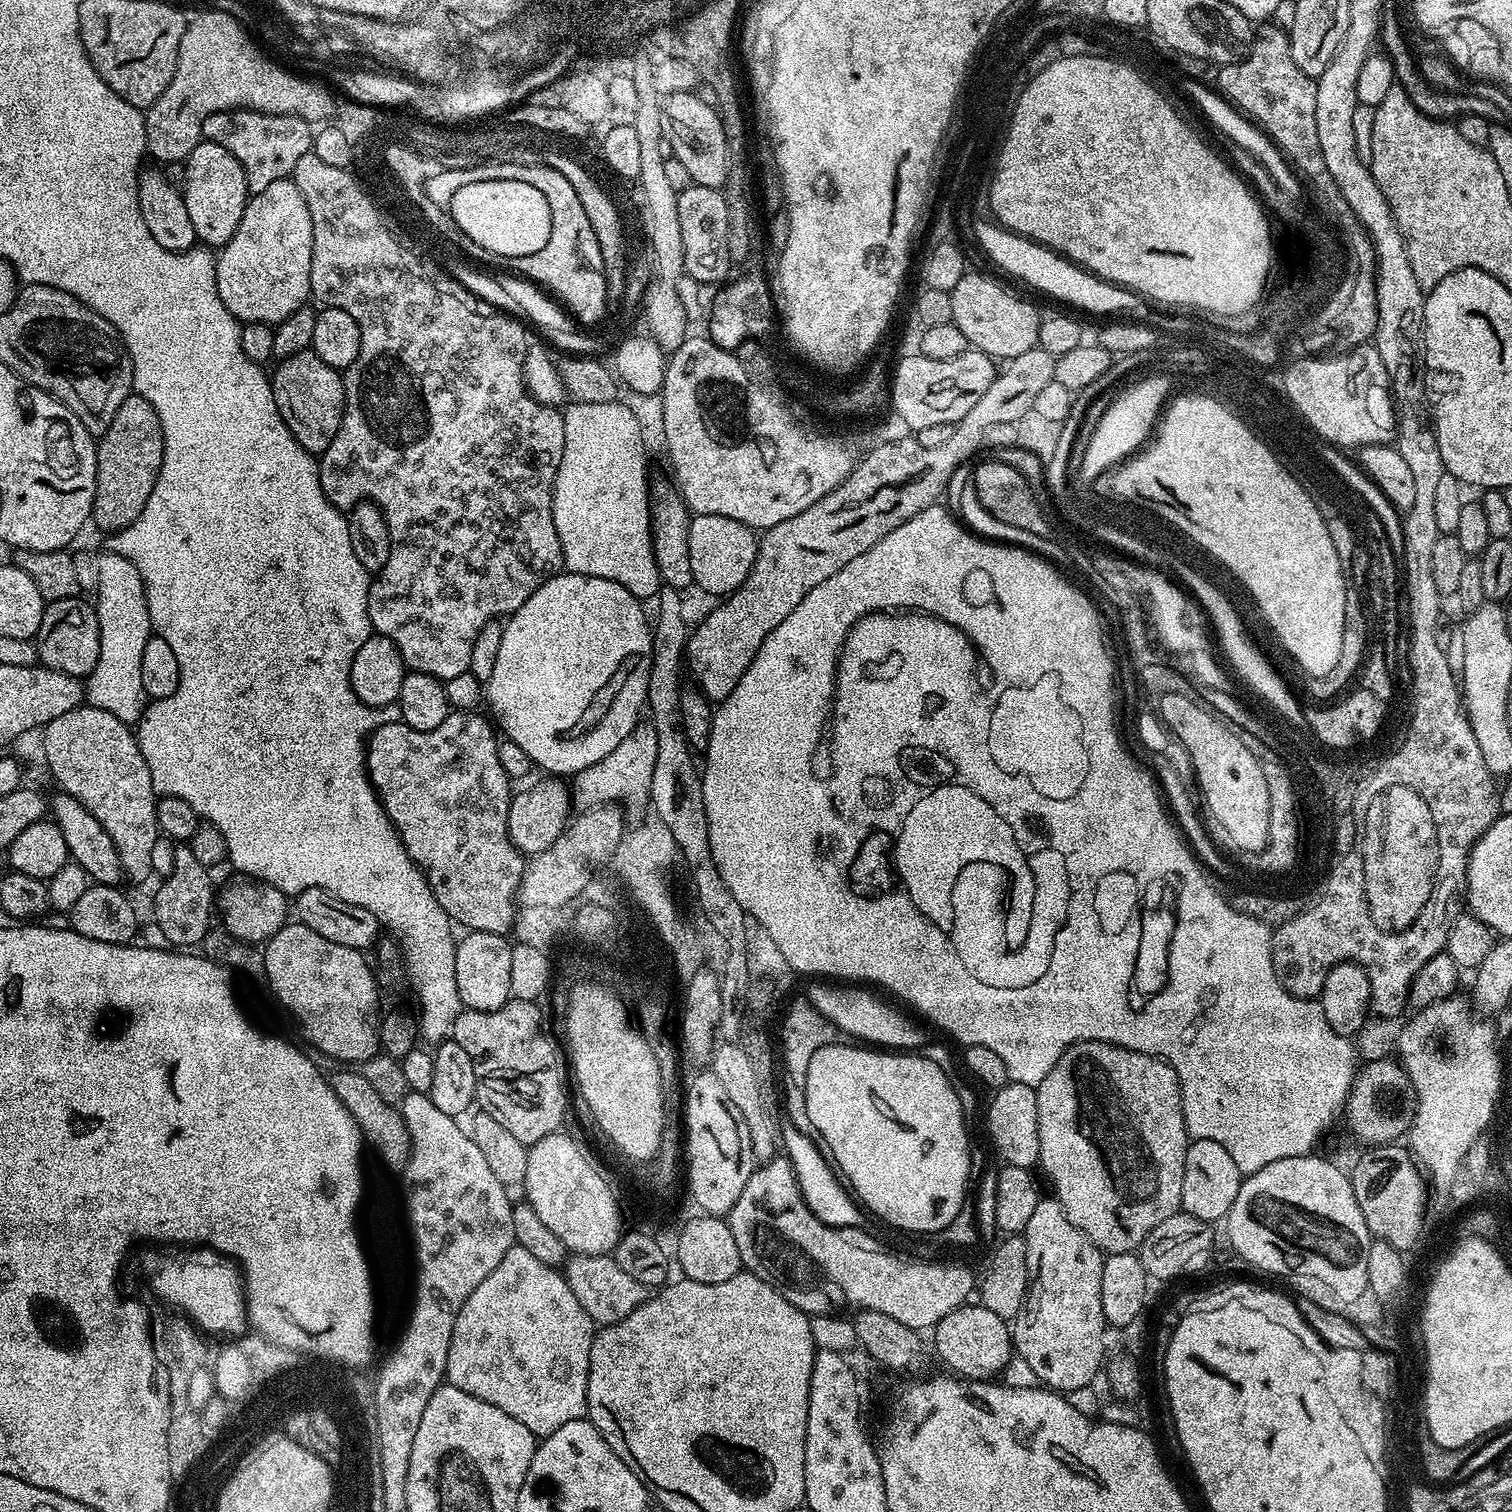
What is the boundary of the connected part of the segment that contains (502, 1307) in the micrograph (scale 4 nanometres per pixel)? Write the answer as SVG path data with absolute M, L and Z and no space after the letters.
M514 1246L510 1250L506 1250L506 1254L502 1258L502 1262L498 1262L498 1266L494 1266L494 1270L486 1277L477 1288L471 1292L466 1298L466 1302L460 1306L460 1312L456 1316L453 1324L453 1330L449 1338L448 1353L445 1356L444 1375L447 1383L458 1386L458 1390L466 1390L466 1394L474 1394L474 1398L482 1398L482 1402L490 1402L490 1406L498 1406L498 1410L506 1410L506 1414L510 1414L510 1418L518 1418L518 1422L522 1422L522 1426L526 1426L538 1438L549 1436L554 1430L558 1430L558 1426L562 1426L566 1422L574 1422L575 1420L585 1419L588 1403L586 1402L586 1382L588 1381L588 1366L590 1364L590 1346L592 1345L592 1337L594 1335L594 1325L592 1319L586 1314L586 1310L582 1310L582 1306L578 1306L578 1298L574 1298L574 1290L570 1290L570 1286L564 1281L563 1275L553 1265L538 1262L538 1258L534 1258L534 1254L530 1254L530 1250L522 1250L519 1246Z

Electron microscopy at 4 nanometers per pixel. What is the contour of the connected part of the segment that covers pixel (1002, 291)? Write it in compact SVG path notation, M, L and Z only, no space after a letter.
M965 271L964 277L958 281L958 286L954 286L950 298L950 307L954 310L952 323L966 334L969 345L975 351L984 352L1000 362L1010 361L1018 354L1031 352L1033 348L1039 345L1038 330L1042 319L1041 313L1036 313L1036 308L1028 300L1023 300L1020 296L1015 296L1004 284L999 284L992 276L983 276L980 272Z

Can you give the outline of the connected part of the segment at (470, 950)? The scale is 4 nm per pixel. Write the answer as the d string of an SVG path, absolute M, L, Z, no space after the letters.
M469 931L464 937L459 937L454 958L454 982L458 982L458 998L465 1009L473 1008L483 1012L493 1012L508 1003L512 996L510 990L510 958L513 945L508 944L509 937L499 932Z

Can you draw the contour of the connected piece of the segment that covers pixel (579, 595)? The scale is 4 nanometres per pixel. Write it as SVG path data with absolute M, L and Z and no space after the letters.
M564 570L551 576L542 586L538 586L538 590L534 590L534 594L530 594L530 598L526 598L526 602L522 602L520 609L507 617L502 634L502 646L498 649L498 658L494 662L494 674L490 674L490 678L486 681L486 704L492 707L491 715L494 720L494 715L496 715L495 723L498 728L498 723L500 723L499 731L501 733L504 731L503 735L507 739L517 743L537 769L545 768L548 771L545 773L556 778L572 778L588 766L602 762L602 758L605 758L606 754L610 754L641 723L640 712L642 716L648 698L652 629L649 617L644 617L644 612L640 608L643 608L641 601L637 600L634 594L630 594L630 590L626 590L626 586L618 586L618 582L610 582L606 578L594 578L586 574L574 574Z

